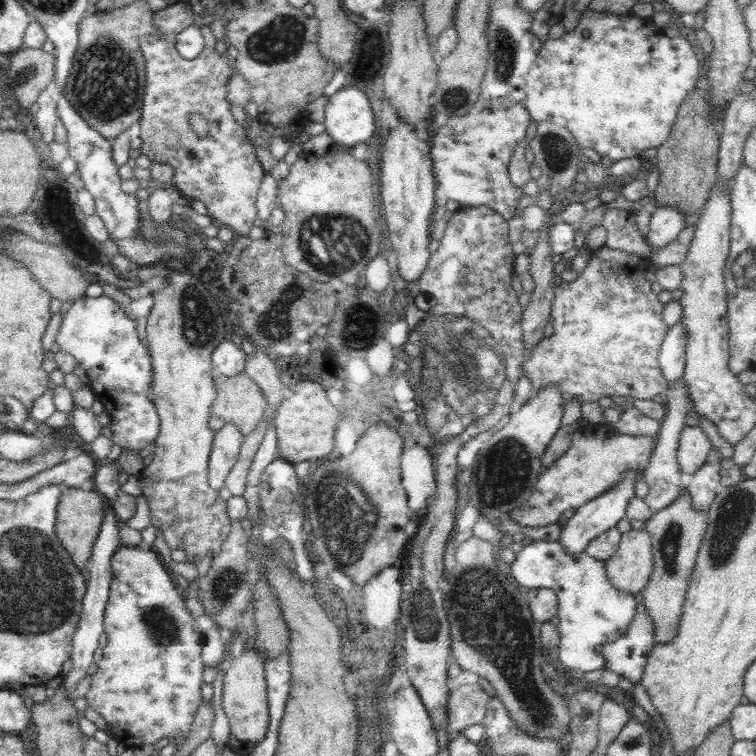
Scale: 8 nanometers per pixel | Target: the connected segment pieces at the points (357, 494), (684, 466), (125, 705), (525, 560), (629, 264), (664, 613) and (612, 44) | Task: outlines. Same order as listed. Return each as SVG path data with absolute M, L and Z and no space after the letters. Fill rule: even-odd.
M386 424L370 426L352 454L320 464L306 484L306 493L301 494L302 508L308 517L308 538L314 536L316 554L360 586L376 572L394 566L398 552L402 558L409 549L413 518L400 480L402 446L402 438L394 428ZM350 502L354 504L350 506ZM390 546L394 548L394 558L386 558L390 556Z
M686 426L680 433L677 460L683 473L694 473L706 462L712 443L699 426Z
M120 545L113 553L111 571L113 580L103 614L108 643L99 651L98 669L91 676L90 689L85 695L88 706L98 712L112 730L116 730L114 737L119 743L136 747L154 745L159 739L167 738L171 748L175 749L189 736L202 703L203 633L196 626L172 572L154 548L144 551L139 546Z
M532 541L524 544L507 570L516 584L526 588L552 589L557 596L560 620L556 626L560 633L558 664L586 675L594 670L600 673L605 662L602 654L596 652L596 647L626 633L637 605L632 594L622 592L608 582L604 561L596 560L586 552L572 556L560 542Z
M606 246L593 250L588 266L574 282L555 286L551 307L554 333L536 343L524 363L525 377L530 379L534 391L553 387L565 402L572 400L580 404L614 395L630 400L664 397L668 386L658 364L661 344L668 333L661 320L664 304L651 290L650 282L638 275L636 266L640 266L641 258L632 254L624 258L626 260L618 260L618 250Z
M682 487L680 497L676 497L672 505L652 513L652 517L645 520L645 532L651 536L652 541L654 570L648 584L642 590L642 596L648 615L654 621L654 642L668 643L676 637L697 552L707 529L708 511L706 509L698 511L694 507L686 487Z
M586 10L581 13L578 25L573 30L566 30L562 37L554 40L548 39L542 44L540 53L534 59L528 74L525 76L526 100L524 104L535 123L554 122L554 124L568 129L580 148L592 148L600 156L608 156L613 162L625 158L640 157L644 150L658 148L668 138L684 98L696 88L696 81L700 78L700 62L702 59L698 49L693 47L686 38L682 35L673 38L668 37L662 28L654 24L651 17L643 19L632 13L622 15Z

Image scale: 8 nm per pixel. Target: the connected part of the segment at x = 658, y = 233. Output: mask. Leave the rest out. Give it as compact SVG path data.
M658 206L652 214L650 229L644 238L649 247L663 248L673 242L685 227L684 216L676 208Z

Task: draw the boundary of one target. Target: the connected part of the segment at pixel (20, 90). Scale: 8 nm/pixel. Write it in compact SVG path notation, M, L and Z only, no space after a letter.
M21 48L11 54L7 84L22 107L34 108L40 92L54 80L56 58L37 48Z

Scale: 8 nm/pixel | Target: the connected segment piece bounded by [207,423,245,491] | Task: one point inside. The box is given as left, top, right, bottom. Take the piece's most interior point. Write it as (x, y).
(225, 449)

